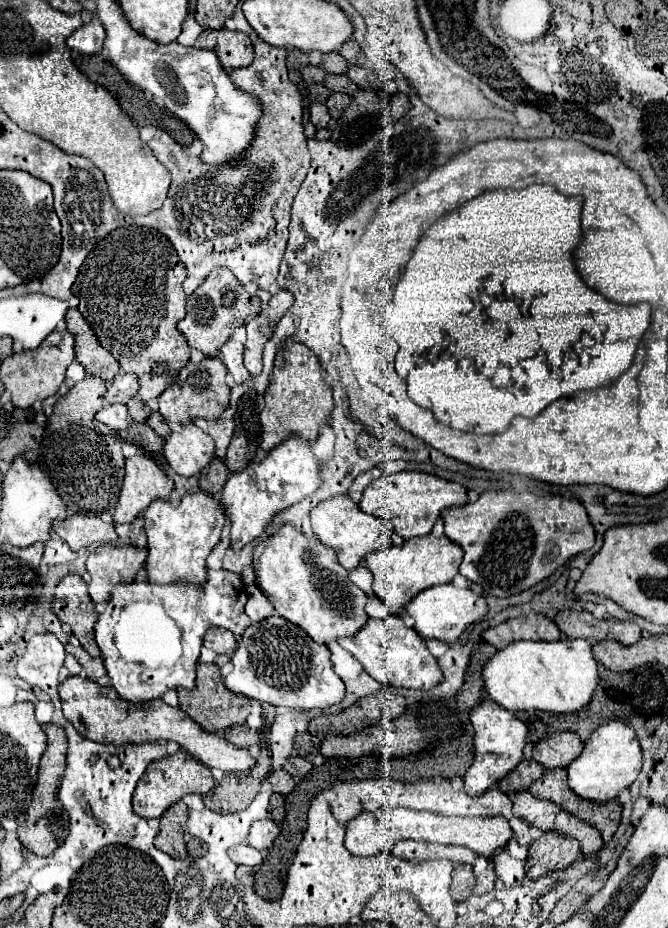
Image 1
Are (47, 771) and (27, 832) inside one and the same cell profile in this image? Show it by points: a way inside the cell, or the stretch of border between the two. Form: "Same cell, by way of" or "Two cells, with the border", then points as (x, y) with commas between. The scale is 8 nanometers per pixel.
Same cell, by way of (29, 827)

